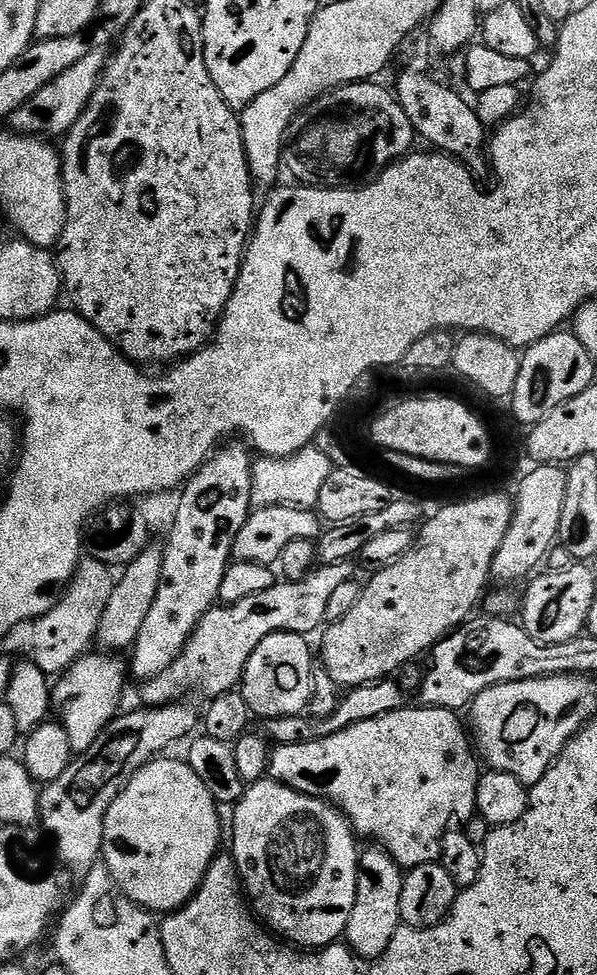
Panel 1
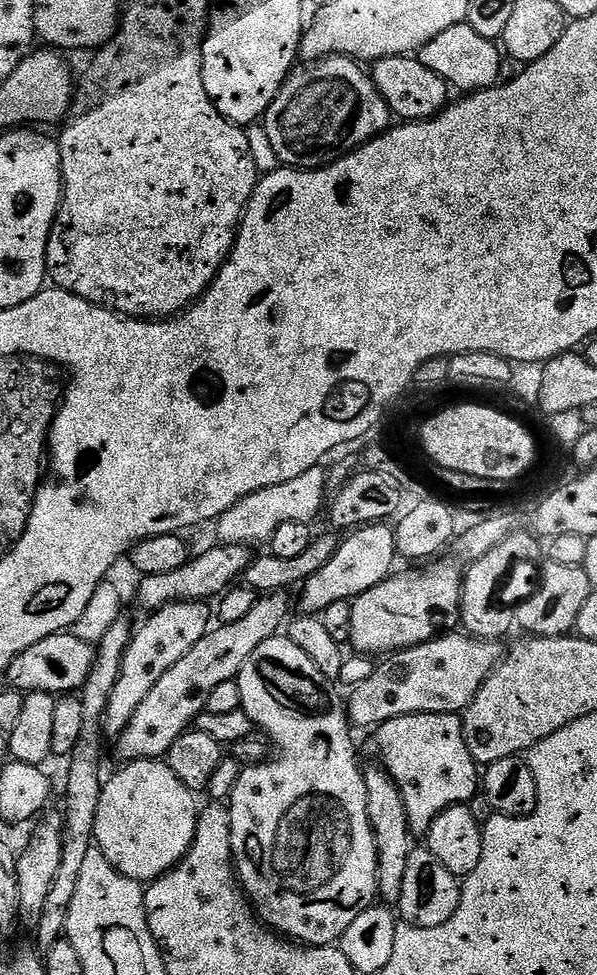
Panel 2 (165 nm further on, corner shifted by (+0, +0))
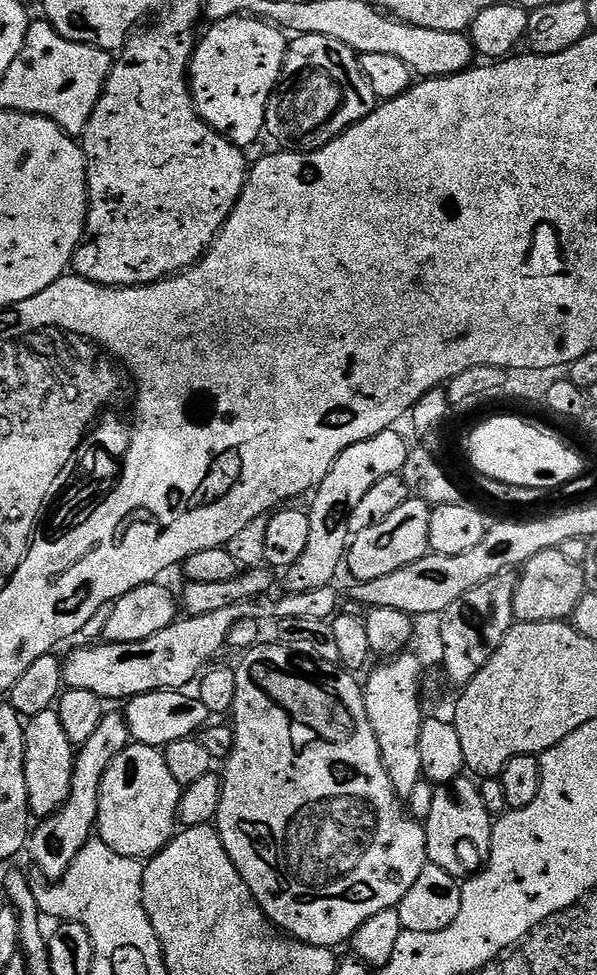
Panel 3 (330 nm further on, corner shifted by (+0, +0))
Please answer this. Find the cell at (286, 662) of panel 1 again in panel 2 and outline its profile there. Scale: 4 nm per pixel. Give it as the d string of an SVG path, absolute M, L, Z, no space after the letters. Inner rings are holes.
M277 634L272 639L262 642L254 654L250 654L248 661L242 666L238 677L242 690L241 709L245 712L253 725L273 745L280 744L280 753L262 764L245 767L238 778L238 786L234 786L230 797L230 811L232 813L232 858L236 865L236 875L251 903L258 909L258 915L267 927L299 942L305 946L332 946L339 941L343 932L363 911L375 905L378 900L378 854L376 853L376 839L370 822L370 814L366 812L366 782L364 768L356 761L356 744L352 741L353 725L348 719L348 705L345 697L340 697L337 685L330 678L318 670L318 666L295 645L292 640Z

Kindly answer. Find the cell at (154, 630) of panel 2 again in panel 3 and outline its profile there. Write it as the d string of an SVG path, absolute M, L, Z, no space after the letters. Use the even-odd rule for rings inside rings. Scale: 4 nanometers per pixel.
M105 711L102 722L98 722L98 730L90 738L86 738L84 744L79 745L76 752L76 761L72 771L70 782L70 794L66 802L53 816L45 816L39 821L40 824L31 829L26 845L26 856L32 859L32 864L37 868L43 879L51 882L61 880L70 870L74 858L87 846L88 841L93 839L94 829L97 827L98 802L100 801L100 787L102 778L114 762L118 754L128 747L130 737L128 723L124 721L123 711Z

